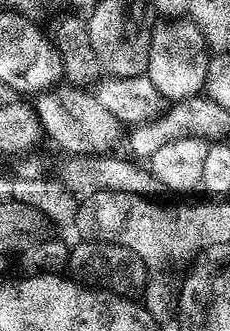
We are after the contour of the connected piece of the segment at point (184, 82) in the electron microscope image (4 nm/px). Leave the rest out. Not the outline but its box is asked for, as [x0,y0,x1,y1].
[145,17,208,100]

